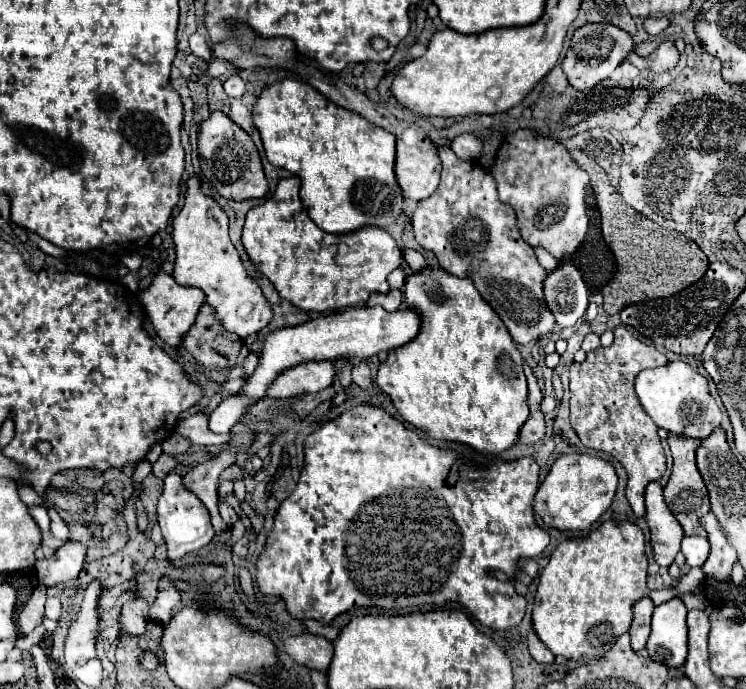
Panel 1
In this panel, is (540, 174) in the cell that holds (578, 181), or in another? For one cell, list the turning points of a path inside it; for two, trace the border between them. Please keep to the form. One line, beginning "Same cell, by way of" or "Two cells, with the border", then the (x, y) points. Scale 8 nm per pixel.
Same cell, by way of (558, 177)

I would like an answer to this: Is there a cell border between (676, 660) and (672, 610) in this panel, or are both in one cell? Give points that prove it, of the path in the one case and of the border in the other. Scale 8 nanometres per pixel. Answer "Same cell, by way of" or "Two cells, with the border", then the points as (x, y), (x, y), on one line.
Same cell, by way of (676, 635)

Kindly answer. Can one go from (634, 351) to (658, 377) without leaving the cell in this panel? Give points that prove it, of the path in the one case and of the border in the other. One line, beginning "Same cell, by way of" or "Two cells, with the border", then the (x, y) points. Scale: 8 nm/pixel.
Two cells, with the border (650, 416), (644, 412), (644, 407), (640, 404), (640, 399), (636, 394), (636, 378), (644, 370), (662, 367), (669, 362)

